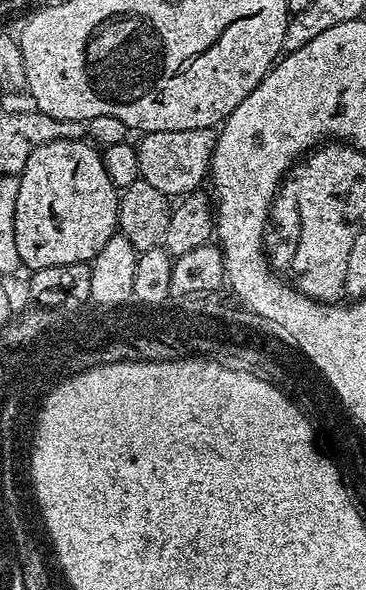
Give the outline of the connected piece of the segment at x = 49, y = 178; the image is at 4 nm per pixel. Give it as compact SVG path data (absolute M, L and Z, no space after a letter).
M54 139L41 144L17 175L16 192L16 252L19 263L33 272L40 268L56 268L56 264L87 264L108 244L118 230L119 187L108 180L104 172L102 150L93 141L80 139Z

